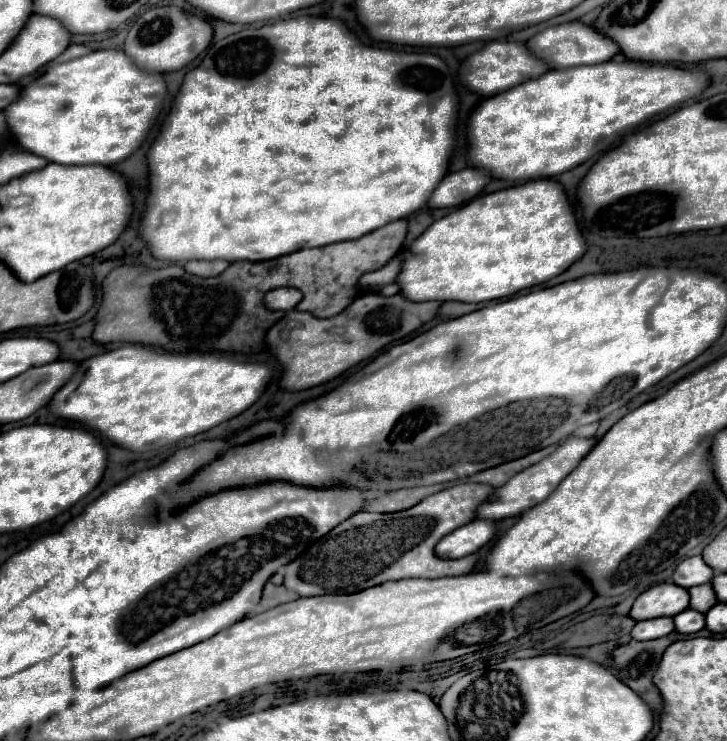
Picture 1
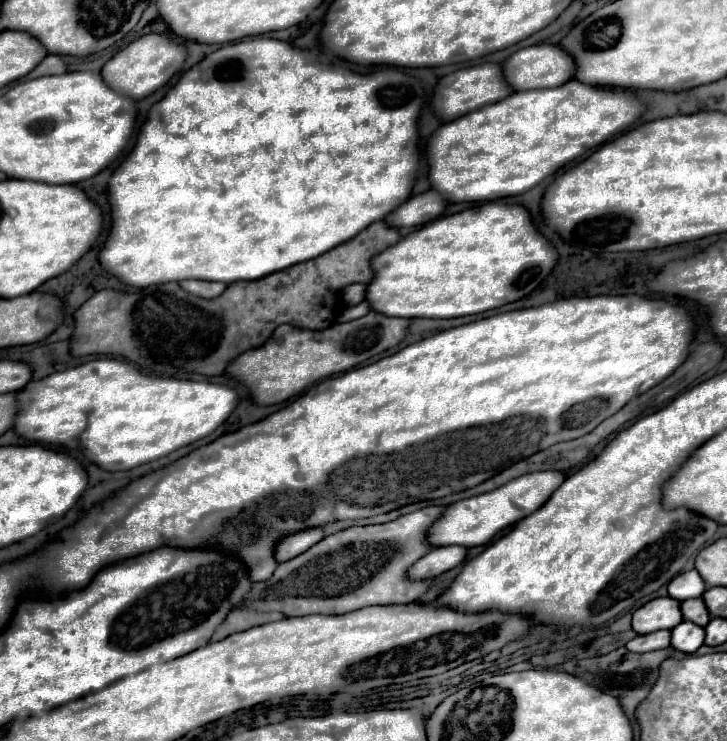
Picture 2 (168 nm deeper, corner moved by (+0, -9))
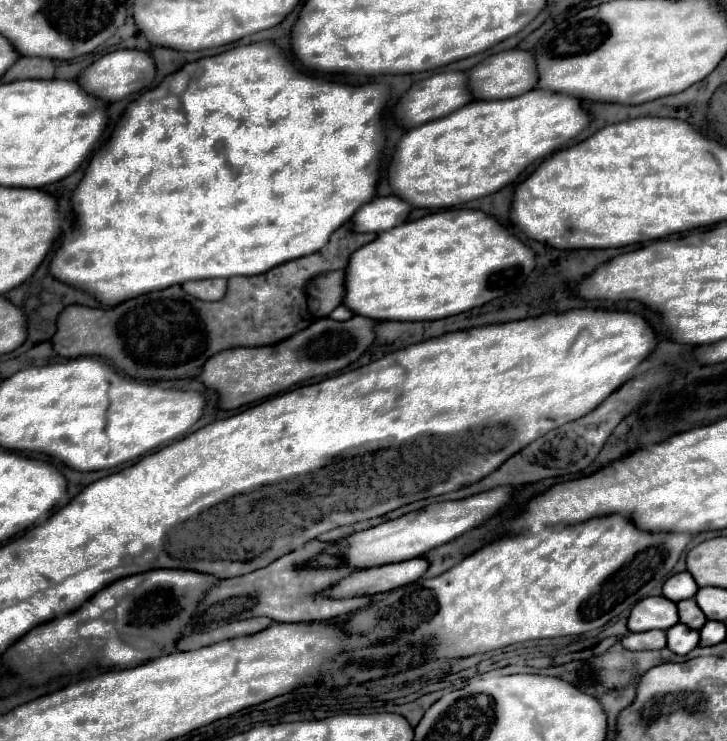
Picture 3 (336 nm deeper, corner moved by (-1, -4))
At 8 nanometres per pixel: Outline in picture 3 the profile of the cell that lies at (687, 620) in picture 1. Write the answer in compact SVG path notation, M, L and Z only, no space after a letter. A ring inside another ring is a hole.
M677 623L667 631L667 647L677 655L687 655L699 643L699 631Z

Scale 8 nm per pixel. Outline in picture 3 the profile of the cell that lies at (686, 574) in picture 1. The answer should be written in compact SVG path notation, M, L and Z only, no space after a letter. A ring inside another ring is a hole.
M683 571L683 573L677 573L673 577L669 577L663 585L663 597L679 603L685 599L691 599L695 597L695 593L699 591L699 585L695 583L695 579L691 577L691 573Z

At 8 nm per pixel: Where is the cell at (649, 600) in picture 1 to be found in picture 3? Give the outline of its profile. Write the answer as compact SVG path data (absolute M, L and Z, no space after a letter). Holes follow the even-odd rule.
M645 597L631 609L627 627L629 631L667 631L675 623L679 623L679 613L673 601L669 601L667 597Z

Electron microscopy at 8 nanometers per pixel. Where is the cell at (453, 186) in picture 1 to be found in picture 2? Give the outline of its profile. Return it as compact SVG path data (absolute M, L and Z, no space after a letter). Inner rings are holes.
M424 192L418 196L412 196L402 210L394 210L390 218L384 218L384 222L390 228L412 228L412 226L422 226L442 214L442 210L448 206L440 194L434 192Z

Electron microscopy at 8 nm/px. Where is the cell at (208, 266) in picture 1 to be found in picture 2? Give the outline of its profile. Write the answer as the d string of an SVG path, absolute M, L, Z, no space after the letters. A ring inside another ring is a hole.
M186 280L186 282L180 282L180 286L184 290L188 290L190 294L194 294L198 298L206 298L206 300L220 296L226 288L226 284L222 284L222 282L206 282L206 280Z

